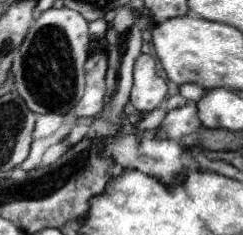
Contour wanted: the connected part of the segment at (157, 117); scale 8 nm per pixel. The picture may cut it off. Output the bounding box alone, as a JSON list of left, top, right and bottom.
[137,107,167,137]

